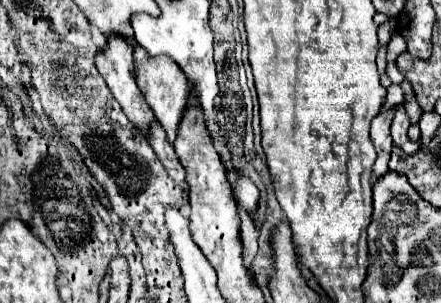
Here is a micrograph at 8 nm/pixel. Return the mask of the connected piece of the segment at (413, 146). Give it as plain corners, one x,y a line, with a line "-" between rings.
397,108
395,118
393,118
393,124
391,124
393,142
395,142
395,146
399,146
403,152
415,154
421,146
419,146
419,142
409,140
407,130
409,130
409,118
407,118
407,114
405,114
405,108

